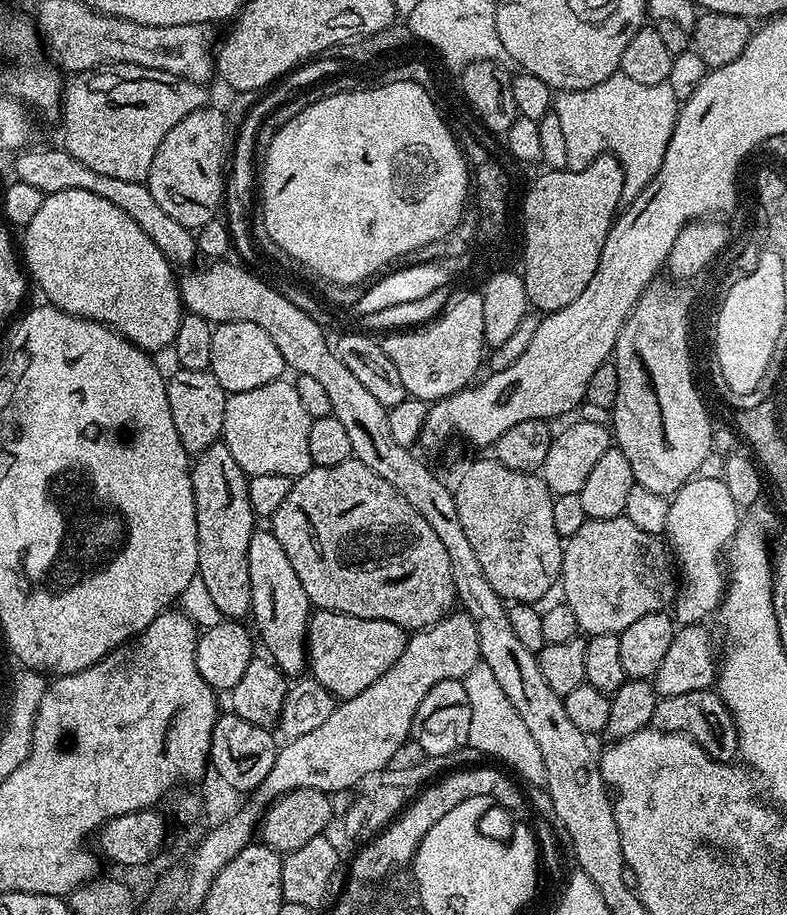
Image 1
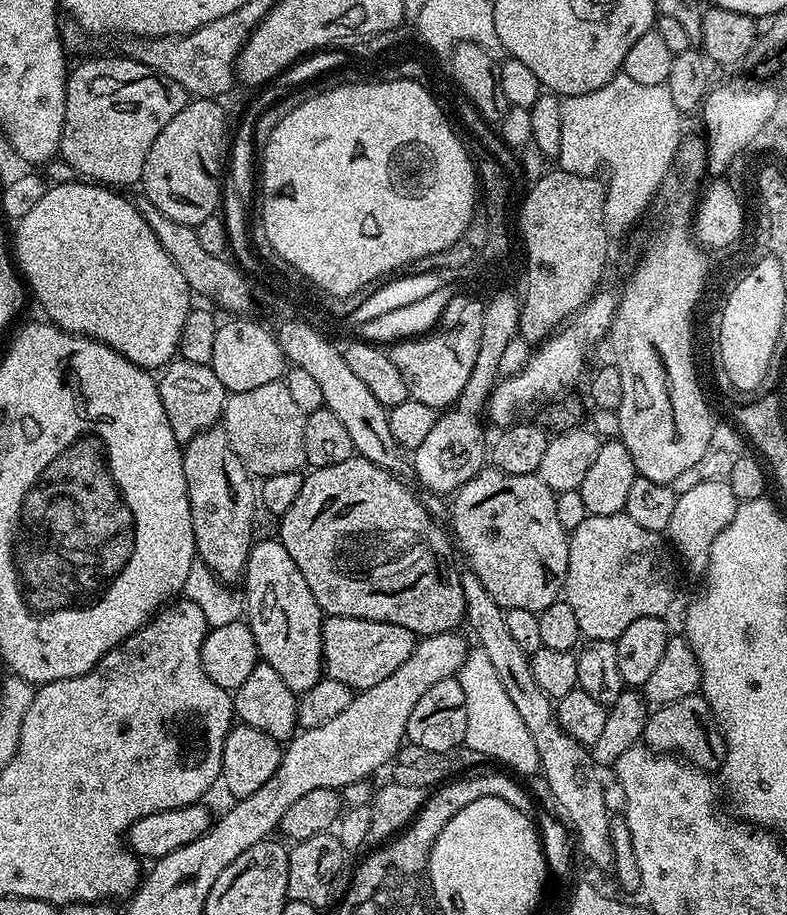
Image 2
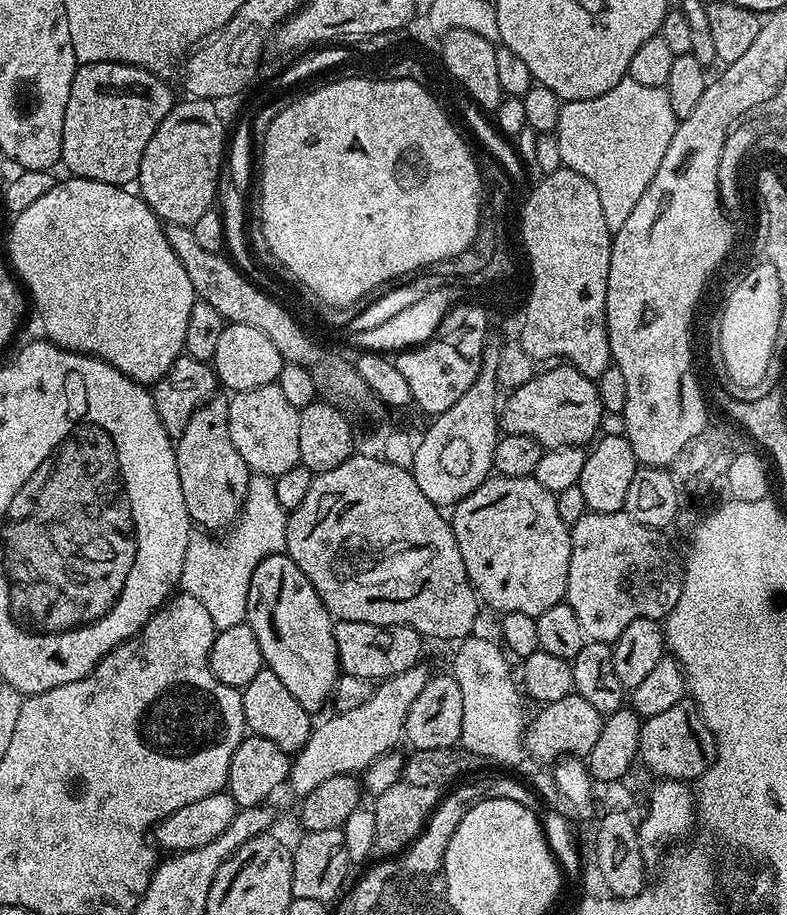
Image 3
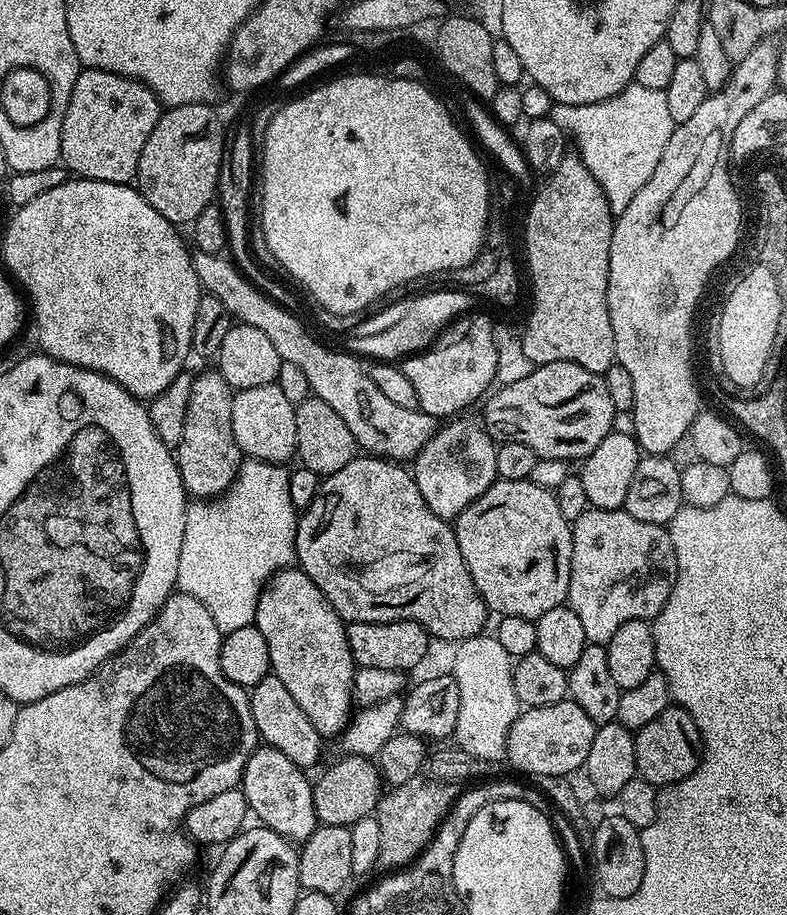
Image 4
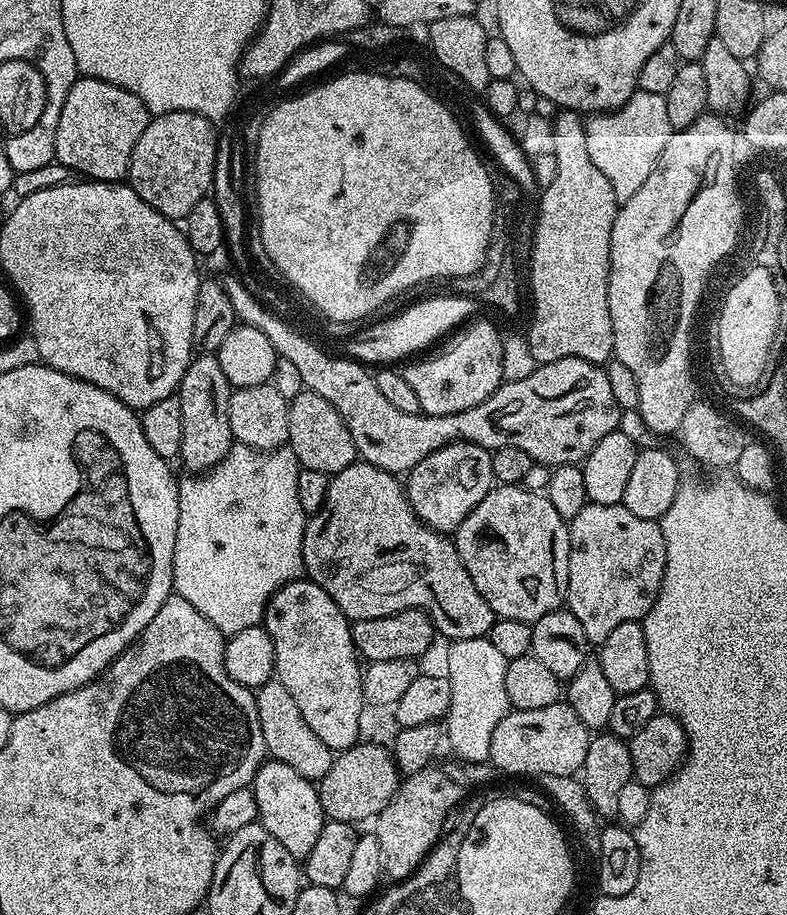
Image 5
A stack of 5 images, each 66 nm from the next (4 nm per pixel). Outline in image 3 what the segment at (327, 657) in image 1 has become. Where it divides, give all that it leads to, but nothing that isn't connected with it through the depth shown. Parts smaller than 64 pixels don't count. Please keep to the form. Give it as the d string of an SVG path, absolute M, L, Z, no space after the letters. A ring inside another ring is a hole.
M341 620L336 624L336 645L340 659L340 671L345 676L366 678L373 682L389 680L421 663L425 641L419 632L405 624L374 626L370 622Z

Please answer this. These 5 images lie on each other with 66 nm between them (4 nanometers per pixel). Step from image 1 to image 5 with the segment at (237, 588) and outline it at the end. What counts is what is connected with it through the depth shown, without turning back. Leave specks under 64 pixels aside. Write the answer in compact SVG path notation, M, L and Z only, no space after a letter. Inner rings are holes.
M196 354L188 364L186 374L178 389L182 406L182 446L179 459L184 460L187 471L203 474L212 468L232 449L233 439L230 430L230 398L233 386L222 374L215 355Z

